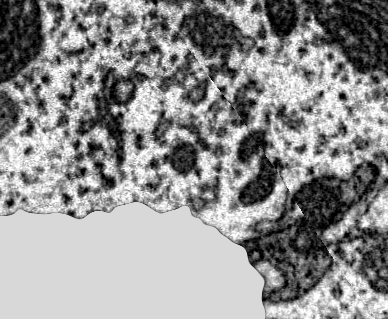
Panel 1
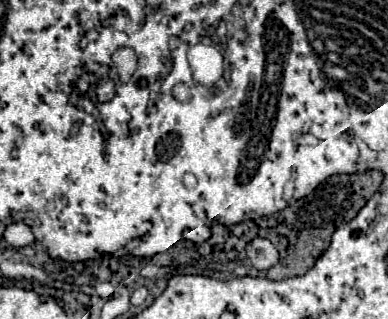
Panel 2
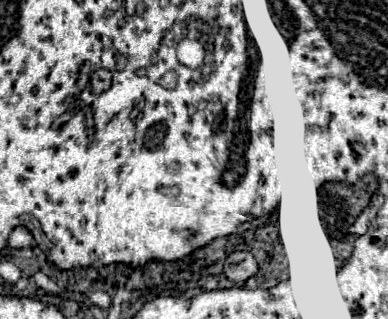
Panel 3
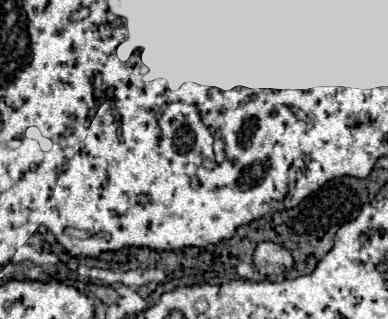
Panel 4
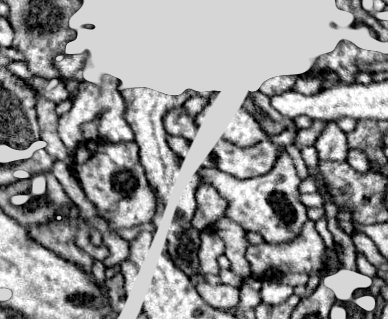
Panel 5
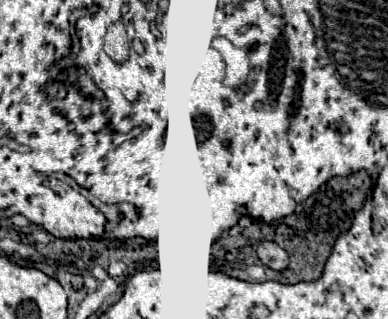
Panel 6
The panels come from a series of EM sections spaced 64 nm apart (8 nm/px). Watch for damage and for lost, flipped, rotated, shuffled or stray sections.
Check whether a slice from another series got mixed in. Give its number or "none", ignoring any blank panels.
5

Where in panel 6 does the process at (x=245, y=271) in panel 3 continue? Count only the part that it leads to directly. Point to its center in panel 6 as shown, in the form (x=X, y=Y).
(x=275, y=257)

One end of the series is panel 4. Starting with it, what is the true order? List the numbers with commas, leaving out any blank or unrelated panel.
4, 1, 3, 2, 6

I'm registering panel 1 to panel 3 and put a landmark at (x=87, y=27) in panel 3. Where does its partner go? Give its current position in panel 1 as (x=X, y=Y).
(x=106, y=35)

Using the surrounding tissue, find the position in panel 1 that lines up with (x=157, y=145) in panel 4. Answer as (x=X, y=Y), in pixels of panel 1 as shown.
(x=156, y=167)

